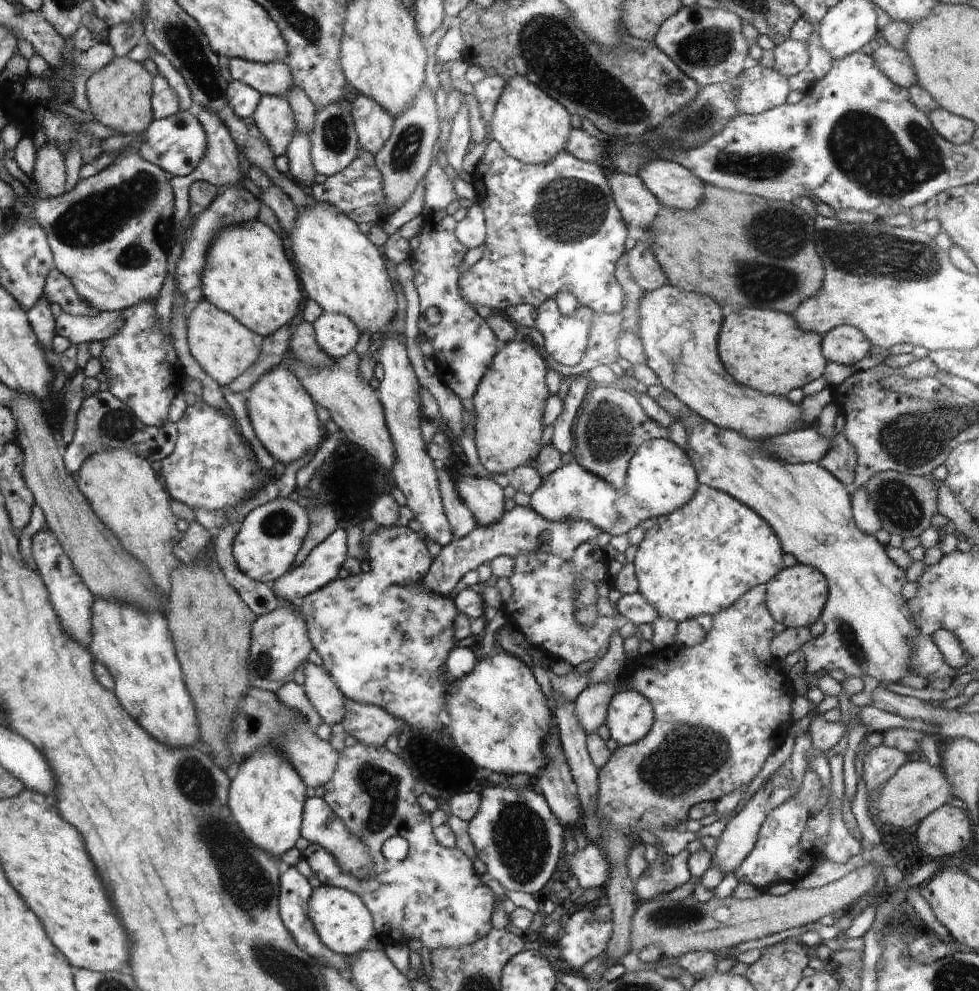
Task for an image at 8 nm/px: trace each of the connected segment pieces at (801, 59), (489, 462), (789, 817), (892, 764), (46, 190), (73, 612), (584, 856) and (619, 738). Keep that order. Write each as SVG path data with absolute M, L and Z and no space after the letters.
M788 37L782 44L775 45L772 50L775 58L773 69L787 79L800 73L808 64L806 41L797 41Z
M524 340L500 344L472 396L480 464L494 476L509 475L518 466L528 465L542 448L542 419L550 392L546 386L548 368L541 354L537 346Z
M790 797L774 810L770 810L762 823L752 852L734 870L736 880L742 884L752 884L760 892L765 891L771 884L786 882L796 884L811 870L809 860L813 854L808 855L799 847L810 816L808 808L802 806L800 800L796 800L795 797Z
M884 744L874 748L867 748L863 755L862 778L866 783L868 795L877 792L896 771L908 762L908 755L898 748L889 747Z
M46 142L36 154L36 167L30 174L42 190L42 197L58 198L68 189L66 182L65 154L56 146L56 142Z
M46 527L46 530L40 530L32 537L32 557L46 588L50 592L54 609L57 610L58 617L61 618L62 628L74 640L78 640L78 644L84 644L88 647L93 638L92 608L96 598L93 596L92 590L82 580L81 574L77 572L76 566L70 560L61 542L58 541L57 534L52 529Z
M592 842L584 850L576 849L568 860L568 868L585 890L606 886L611 872L610 860Z
M620 690L610 701L605 718L611 738L624 745L642 740L654 722L650 700L636 690Z

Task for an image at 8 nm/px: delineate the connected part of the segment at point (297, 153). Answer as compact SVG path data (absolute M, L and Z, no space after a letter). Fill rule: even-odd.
M295 131L286 149L289 160L290 174L298 180L300 186L304 183L308 190L315 185L316 170L311 162L311 136Z

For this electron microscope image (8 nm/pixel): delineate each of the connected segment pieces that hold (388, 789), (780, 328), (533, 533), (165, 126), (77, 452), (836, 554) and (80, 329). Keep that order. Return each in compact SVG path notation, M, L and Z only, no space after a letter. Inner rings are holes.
M356 742L354 746L344 747L336 763L334 776L328 784L324 784L324 802L332 808L334 814L343 823L343 827L350 830L352 836L366 842L368 854L374 864L374 876L360 880L344 870L338 868L338 862L332 854L328 854L322 846L316 852L301 851L302 858L310 865L311 872L318 876L321 884L340 887L356 894L364 902L372 915L376 937L385 943L408 943L410 940L420 940L423 946L436 948L464 948L474 944L476 940L484 938L493 928L491 916L494 911L496 896L488 884L484 883L476 874L473 861L457 847L444 848L438 844L429 813L422 810L416 794L414 794L416 780L410 769L404 764L400 756L389 752L385 746L366 746ZM390 836L402 836L408 842L408 853L402 861L388 860L382 855L382 844Z
M740 308L738 312L725 313L718 337L717 350L726 372L744 387L758 392L787 396L790 390L802 388L824 374L826 357L822 354L822 337L816 332L802 330L791 314L760 308Z
M516 505L512 510L505 511L502 518L490 526L478 525L468 536L453 538L441 548L440 553L433 559L430 570L421 580L426 590L438 592L440 596L449 596L458 581L466 572L477 569L480 564L490 562L498 556L520 556L546 552L556 554L562 560L570 562L574 550L583 542L595 542L602 533L602 528L586 522L586 520L546 520L534 512L530 506Z
M188 110L180 111L174 116L165 119L154 119L148 128L148 131L144 131L142 139L138 138L138 135L126 138L122 136L110 136L110 138L102 139L102 153L110 154L114 151L116 154L121 153L126 149L126 143L131 140L141 140L138 144L138 152L141 153L146 160L149 160L152 164L159 166L164 172L172 174L172 176L186 176L190 174L198 164L200 160L204 158L206 154L206 133L204 128L198 119Z
M96 391L83 400L81 408L76 414L76 429L74 438L68 445L62 445L66 469L72 472L80 470L84 460L90 458L90 454L96 454L100 450L130 450L135 452L146 462L153 463L164 460L174 452L178 430L176 423L166 421L162 427L146 426L132 412L132 409L118 400L110 391Z
M661 384L650 385L646 393L666 412L670 412L675 422L685 423L690 448L685 453L693 462L698 483L730 494L748 508L756 510L772 526L785 553L792 554L802 564L817 568L826 578L828 600L820 615L826 628L823 634L812 638L809 644L801 648L806 656L805 674L815 676L821 672L843 670L847 678L871 676L880 682L882 688L904 692L900 682L905 677L914 676L914 668L910 664L914 660L914 638L918 636L918 626L910 614L908 600L900 593L907 583L906 570L894 563L874 534L858 530L847 486L818 463L788 464L773 456L762 456L758 448L762 441L748 440L735 430L721 429L704 420Z
M62 311L55 317L55 334L68 338L76 345L80 342L104 342L120 332L120 326L120 311L100 311L92 318L72 316Z

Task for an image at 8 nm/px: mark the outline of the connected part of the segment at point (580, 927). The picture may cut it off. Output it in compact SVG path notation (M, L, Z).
M586 906L571 915L562 928L558 952L574 972L589 960L598 958L612 938L612 920L599 921L594 912Z

